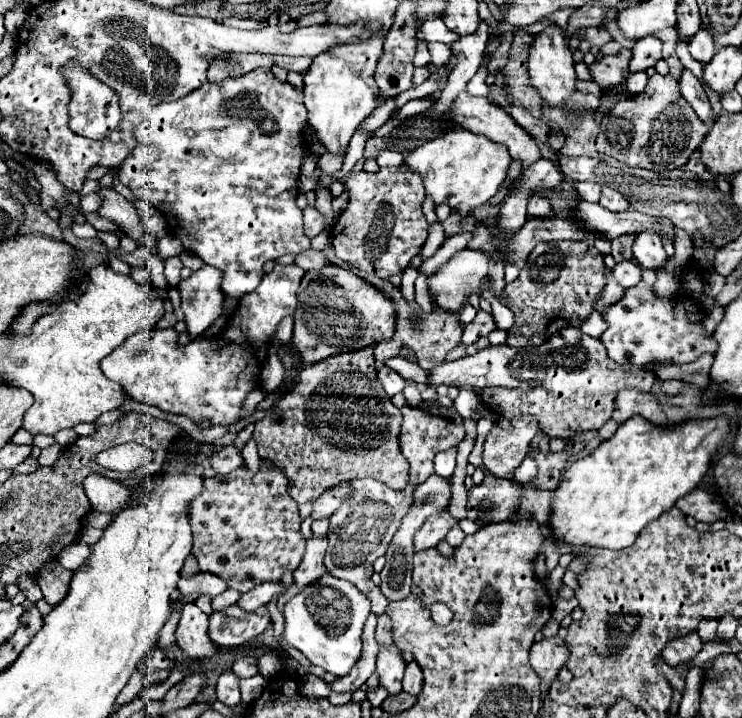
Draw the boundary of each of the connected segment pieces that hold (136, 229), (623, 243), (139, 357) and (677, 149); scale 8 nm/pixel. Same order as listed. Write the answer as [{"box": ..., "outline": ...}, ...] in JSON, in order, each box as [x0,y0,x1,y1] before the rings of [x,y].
[{"box":[99,187,147,243],"outline":[[[111,187],[109,189],[99,189],[99,195],[103,197],[103,205],[99,209],[99,215],[115,221],[123,229],[123,233],[127,233],[137,243],[141,243],[143,235],[147,231],[141,223],[139,213],[133,209],[133,205],[125,197],[121,197],[117,191],[113,191]]]},{"box":[611,235,635,263],"outline":[[[623,235],[623,237],[611,241],[611,247],[613,247],[611,255],[613,255],[613,259],[615,259],[617,263],[621,263],[621,261],[631,261],[631,259],[633,259],[633,251],[631,251],[633,241],[635,241],[635,239],[631,239],[631,235]]]},{"box":[101,265,305,425],"outline":[[[275,265],[271,273],[263,275],[263,281],[255,291],[239,299],[237,311],[231,315],[225,331],[219,337],[195,339],[187,343],[185,347],[179,347],[175,329],[157,329],[153,333],[141,331],[131,335],[121,347],[117,347],[117,351],[113,351],[113,355],[103,359],[101,371],[105,373],[107,379],[121,383],[127,395],[141,403],[157,405],[159,409],[169,413],[187,415],[193,421],[209,419],[213,425],[235,425],[239,423],[239,413],[241,413],[245,397],[253,391],[253,377],[255,373],[261,371],[265,363],[265,353],[267,353],[265,341],[273,339],[279,321],[285,315],[293,315],[297,307],[297,287],[303,275],[305,271],[301,271],[301,267],[297,265]]]},{"box":[597,75,711,171],"outline":[[[653,75],[641,95],[621,99],[607,115],[601,117],[597,151],[649,171],[673,171],[683,167],[691,153],[701,145],[711,127],[705,127],[697,113],[679,93],[679,83],[671,75]]]}]

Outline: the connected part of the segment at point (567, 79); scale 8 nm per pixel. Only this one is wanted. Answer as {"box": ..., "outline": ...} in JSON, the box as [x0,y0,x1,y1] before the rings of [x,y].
{"box":[529,25,575,105],"outline":[[[547,25],[541,33],[535,35],[531,51],[529,51],[529,75],[531,75],[531,85],[533,89],[539,93],[541,99],[549,101],[551,105],[555,103],[563,103],[567,101],[575,91],[575,67],[573,67],[573,57],[571,57],[571,49],[567,43],[567,35],[559,25]]]}

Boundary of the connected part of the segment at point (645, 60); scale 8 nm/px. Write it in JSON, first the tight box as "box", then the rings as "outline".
{"box":[625,37,663,77],"outline":[[[643,37],[635,43],[635,47],[631,49],[631,61],[629,61],[629,71],[625,77],[629,77],[631,73],[637,71],[647,71],[649,67],[653,67],[659,59],[661,59],[661,47],[663,43],[655,37]]]}

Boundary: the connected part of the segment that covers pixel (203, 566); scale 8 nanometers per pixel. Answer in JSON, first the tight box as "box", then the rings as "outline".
{"box":[189,463,305,591],"outline":[[[261,463],[257,473],[241,467],[229,481],[215,481],[215,477],[207,479],[205,491],[197,495],[197,499],[193,499],[189,505],[189,523],[193,529],[191,555],[197,559],[199,571],[209,571],[225,579],[225,583],[237,591],[249,591],[265,581],[281,579],[287,571],[295,571],[305,551],[305,541],[299,533],[301,519],[297,513],[297,503],[289,495],[283,471],[269,463]]]}

